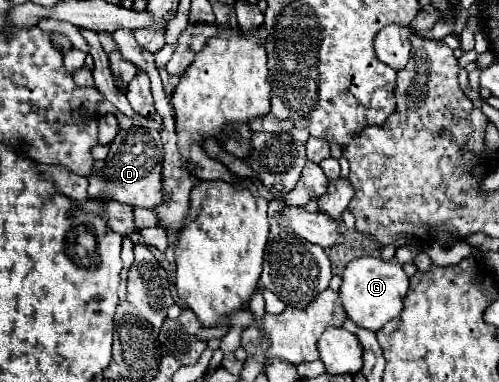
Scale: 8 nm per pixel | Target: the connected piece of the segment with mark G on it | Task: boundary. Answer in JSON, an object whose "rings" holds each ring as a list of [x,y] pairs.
{"rings":[[[361,256],[347,264],[343,272],[343,284],[339,290],[339,298],[347,312],[347,318],[365,330],[377,332],[389,320],[397,318],[403,308],[403,296],[407,294],[409,278],[403,272],[399,262],[383,262],[375,256]]]}

